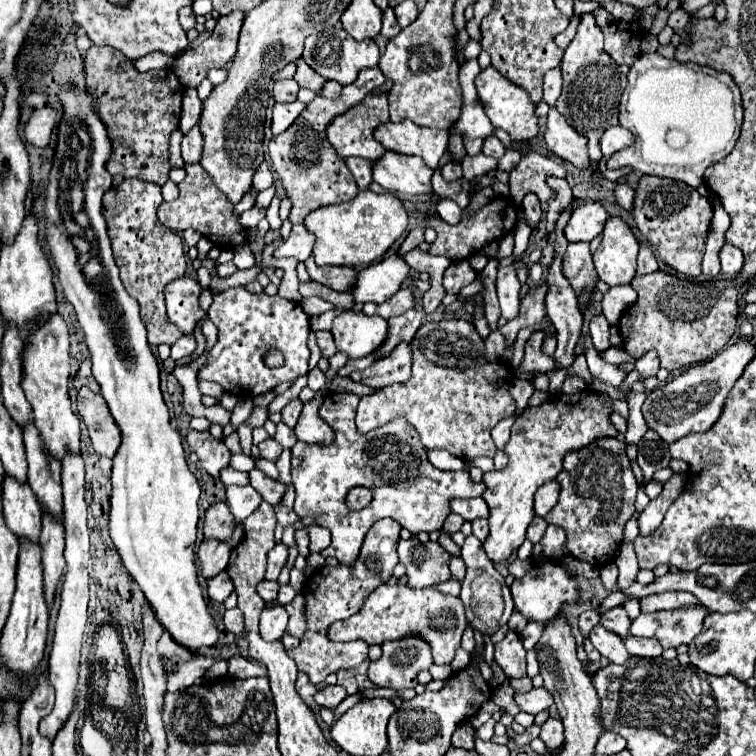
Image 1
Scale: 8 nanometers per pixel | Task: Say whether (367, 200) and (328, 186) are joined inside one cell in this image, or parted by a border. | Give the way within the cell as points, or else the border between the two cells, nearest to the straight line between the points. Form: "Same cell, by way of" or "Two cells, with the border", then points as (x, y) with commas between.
Two cells, with the border (304, 224), (304, 220), (309, 213), (312, 213), (312, 210), (353, 200), (361, 190)

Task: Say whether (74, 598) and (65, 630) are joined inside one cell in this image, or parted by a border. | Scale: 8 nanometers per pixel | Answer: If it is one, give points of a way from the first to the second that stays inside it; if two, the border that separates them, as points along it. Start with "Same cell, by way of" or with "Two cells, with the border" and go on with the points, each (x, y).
Same cell, by way of (72, 615)

